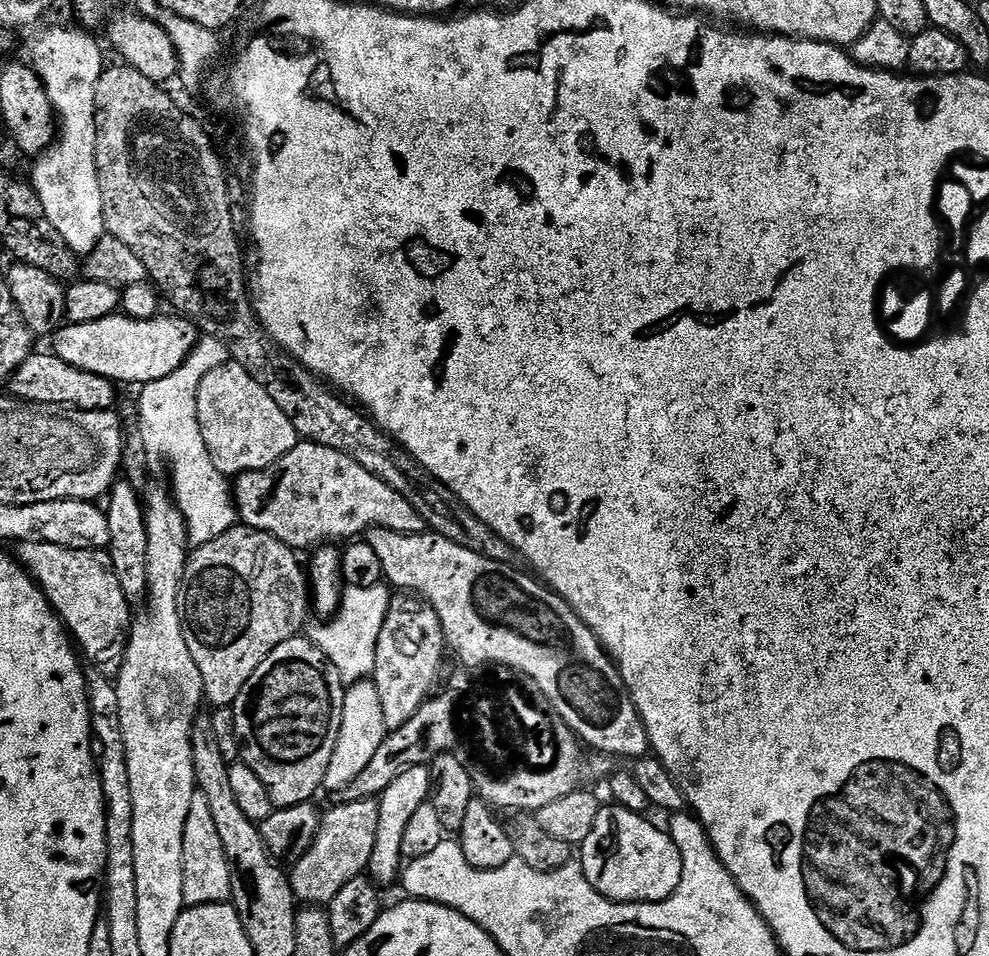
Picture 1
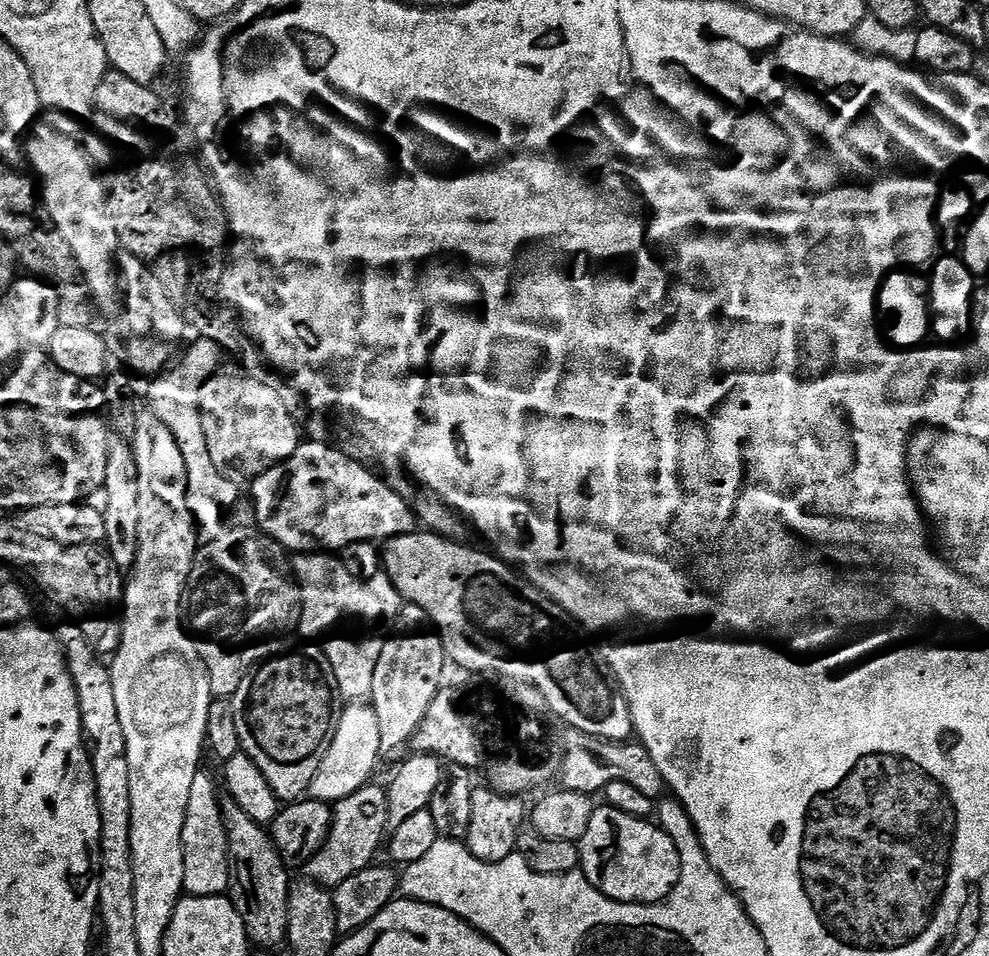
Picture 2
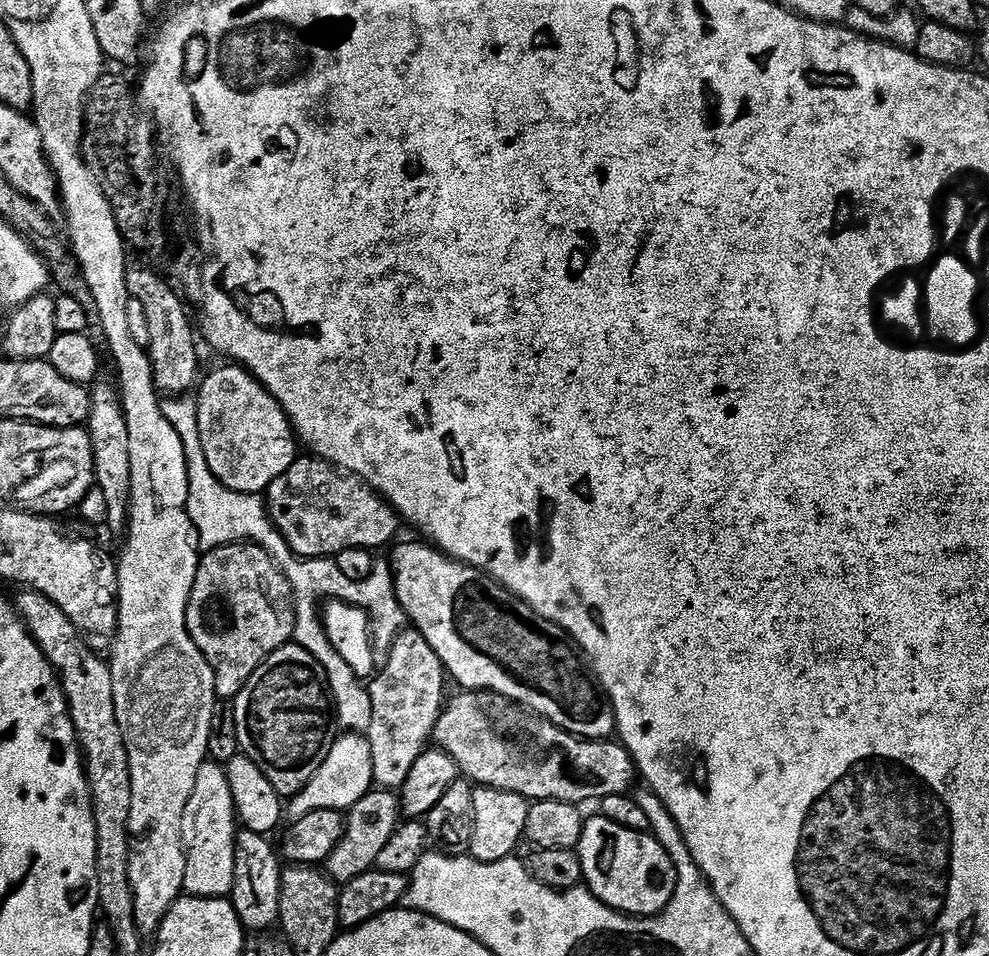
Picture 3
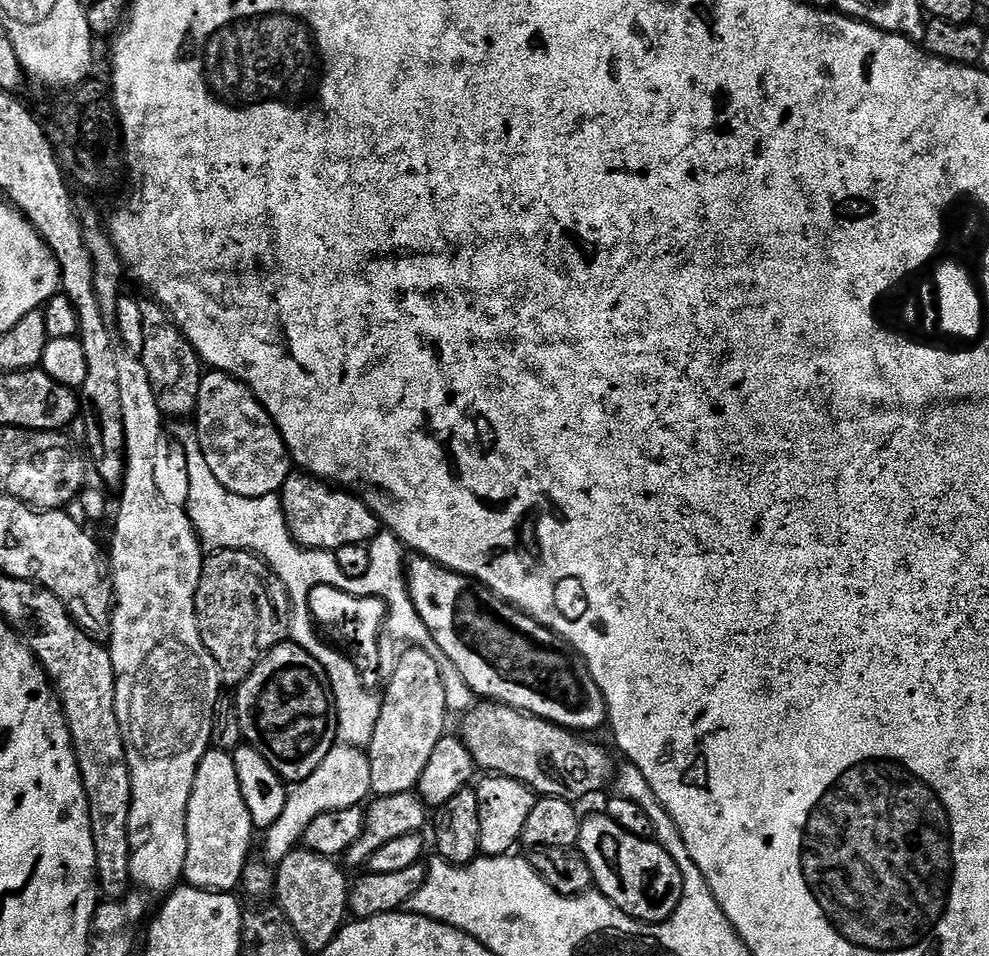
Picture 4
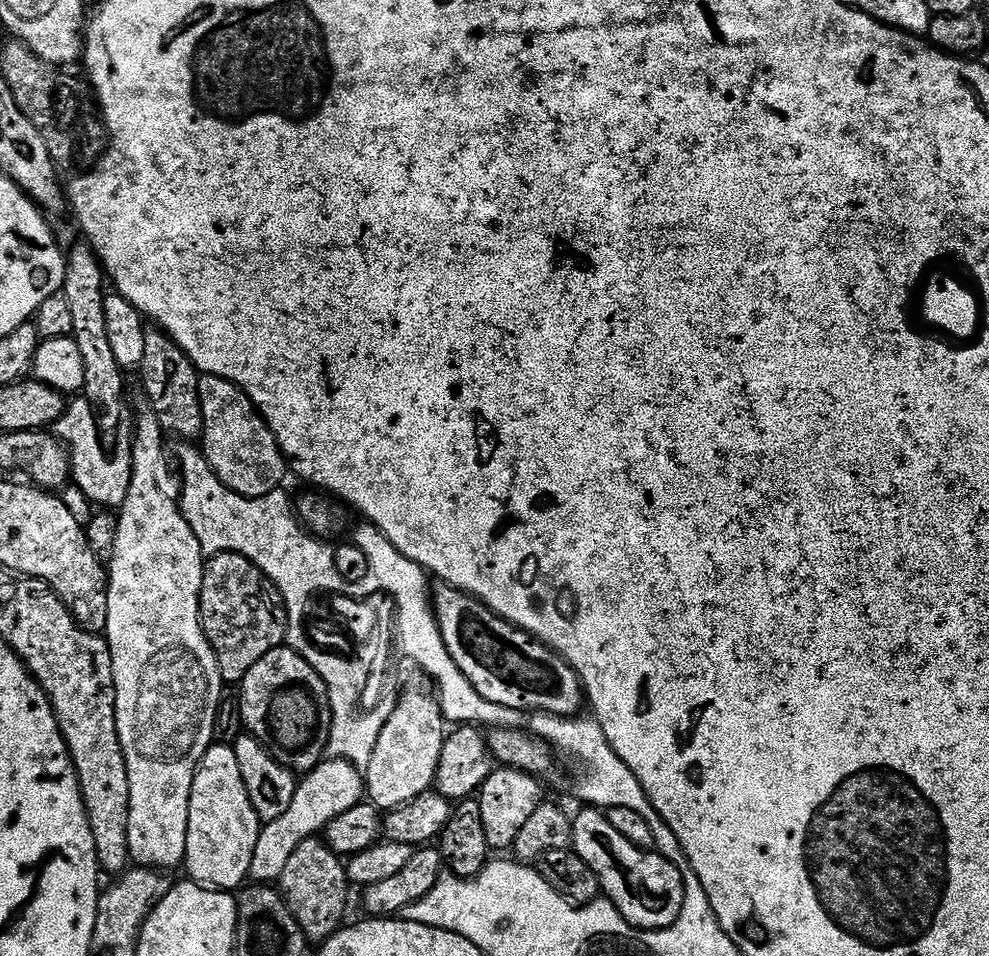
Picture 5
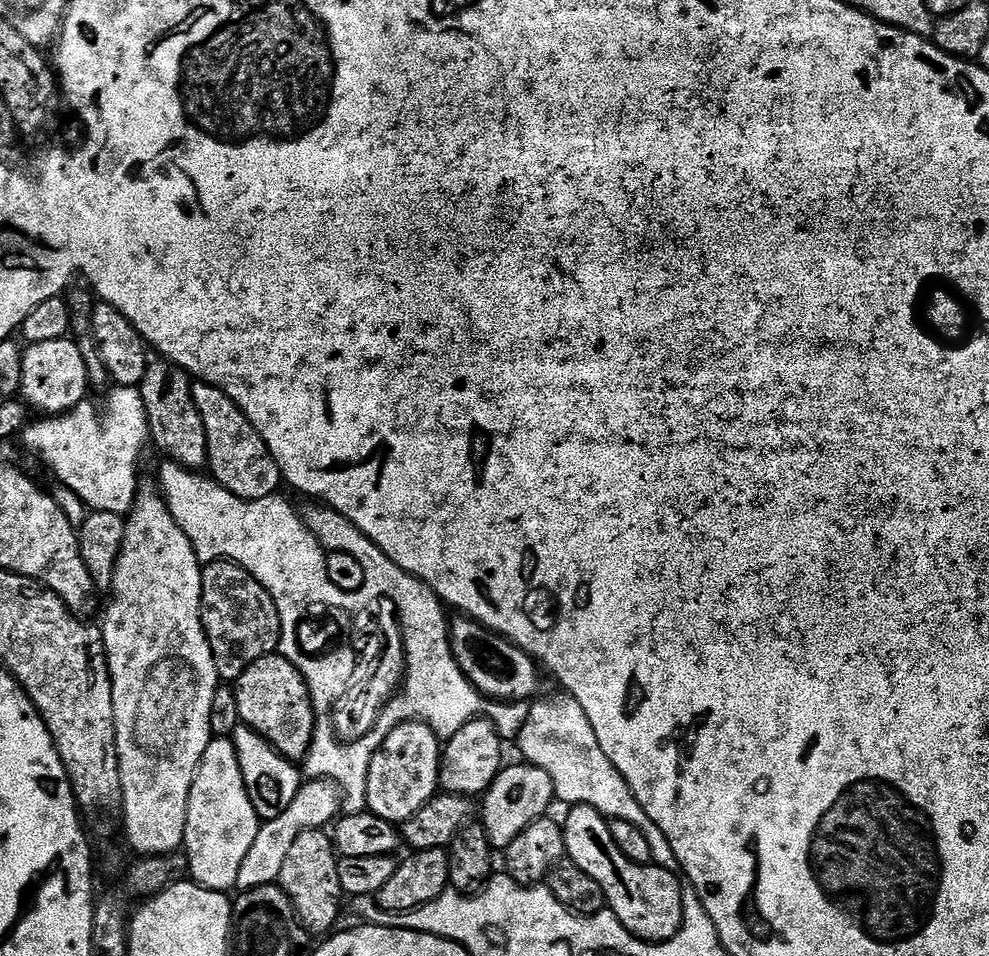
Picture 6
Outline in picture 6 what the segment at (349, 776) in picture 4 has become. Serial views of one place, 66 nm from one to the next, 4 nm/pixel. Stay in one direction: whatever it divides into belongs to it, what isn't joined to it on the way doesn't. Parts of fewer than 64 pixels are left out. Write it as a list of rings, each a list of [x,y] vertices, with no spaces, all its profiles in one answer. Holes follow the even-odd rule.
[[[312,778],[301,783],[294,802],[290,802],[290,806],[282,810],[282,814],[261,823],[258,838],[254,838],[254,846],[250,846],[250,854],[246,854],[246,862],[242,862],[242,870],[238,870],[236,888],[247,890],[277,883],[282,868],[286,866],[286,856],[290,854],[290,846],[298,842],[298,834],[331,825],[341,812],[342,789],[335,780]]]

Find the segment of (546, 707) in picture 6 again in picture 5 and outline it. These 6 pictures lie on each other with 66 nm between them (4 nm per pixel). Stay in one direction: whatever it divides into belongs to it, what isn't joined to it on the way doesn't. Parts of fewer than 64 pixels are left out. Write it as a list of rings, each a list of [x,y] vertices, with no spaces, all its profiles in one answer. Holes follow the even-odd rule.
[[[537,712],[531,718],[533,719],[532,725],[530,725],[532,735],[544,741],[545,744],[552,745],[561,757],[573,756],[582,767],[588,768],[584,772],[584,777],[576,784],[578,799],[585,800],[583,802],[585,805],[597,810],[625,808],[634,810],[634,814],[642,814],[642,818],[646,818],[656,841],[662,842],[662,855],[672,864],[687,865],[688,859],[674,830],[670,830],[670,826],[666,826],[666,822],[660,817],[658,810],[654,810],[646,790],[642,790],[638,778],[634,778],[634,774],[626,766],[626,762],[622,762],[622,758],[618,758],[618,754],[614,754],[602,726],[595,718],[580,720],[579,715],[552,716],[548,712]]]

